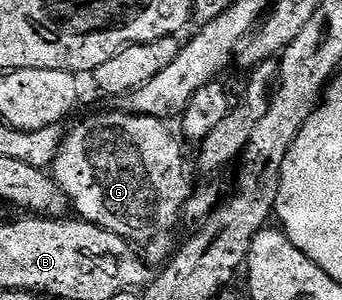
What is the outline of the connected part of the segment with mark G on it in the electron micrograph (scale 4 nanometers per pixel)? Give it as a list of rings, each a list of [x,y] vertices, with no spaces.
[[[112,109],[111,114],[95,114],[91,118],[92,126],[86,130],[85,127],[79,126],[75,131],[66,135],[63,147],[60,148],[59,154],[53,163],[53,177],[55,183],[59,185],[65,192],[68,203],[75,206],[74,213],[78,215],[84,222],[92,222],[101,228],[105,228],[109,232],[113,232],[117,236],[127,239],[132,244],[140,244],[139,242],[147,242],[150,238],[155,238],[158,234],[163,234],[166,230],[171,230],[179,222],[179,217],[184,217],[187,208],[187,199],[190,198],[193,189],[193,182],[187,179],[187,162],[183,159],[184,143],[170,130],[166,121],[157,118],[146,118],[145,116],[133,116],[132,114],[124,114],[123,111]]]

